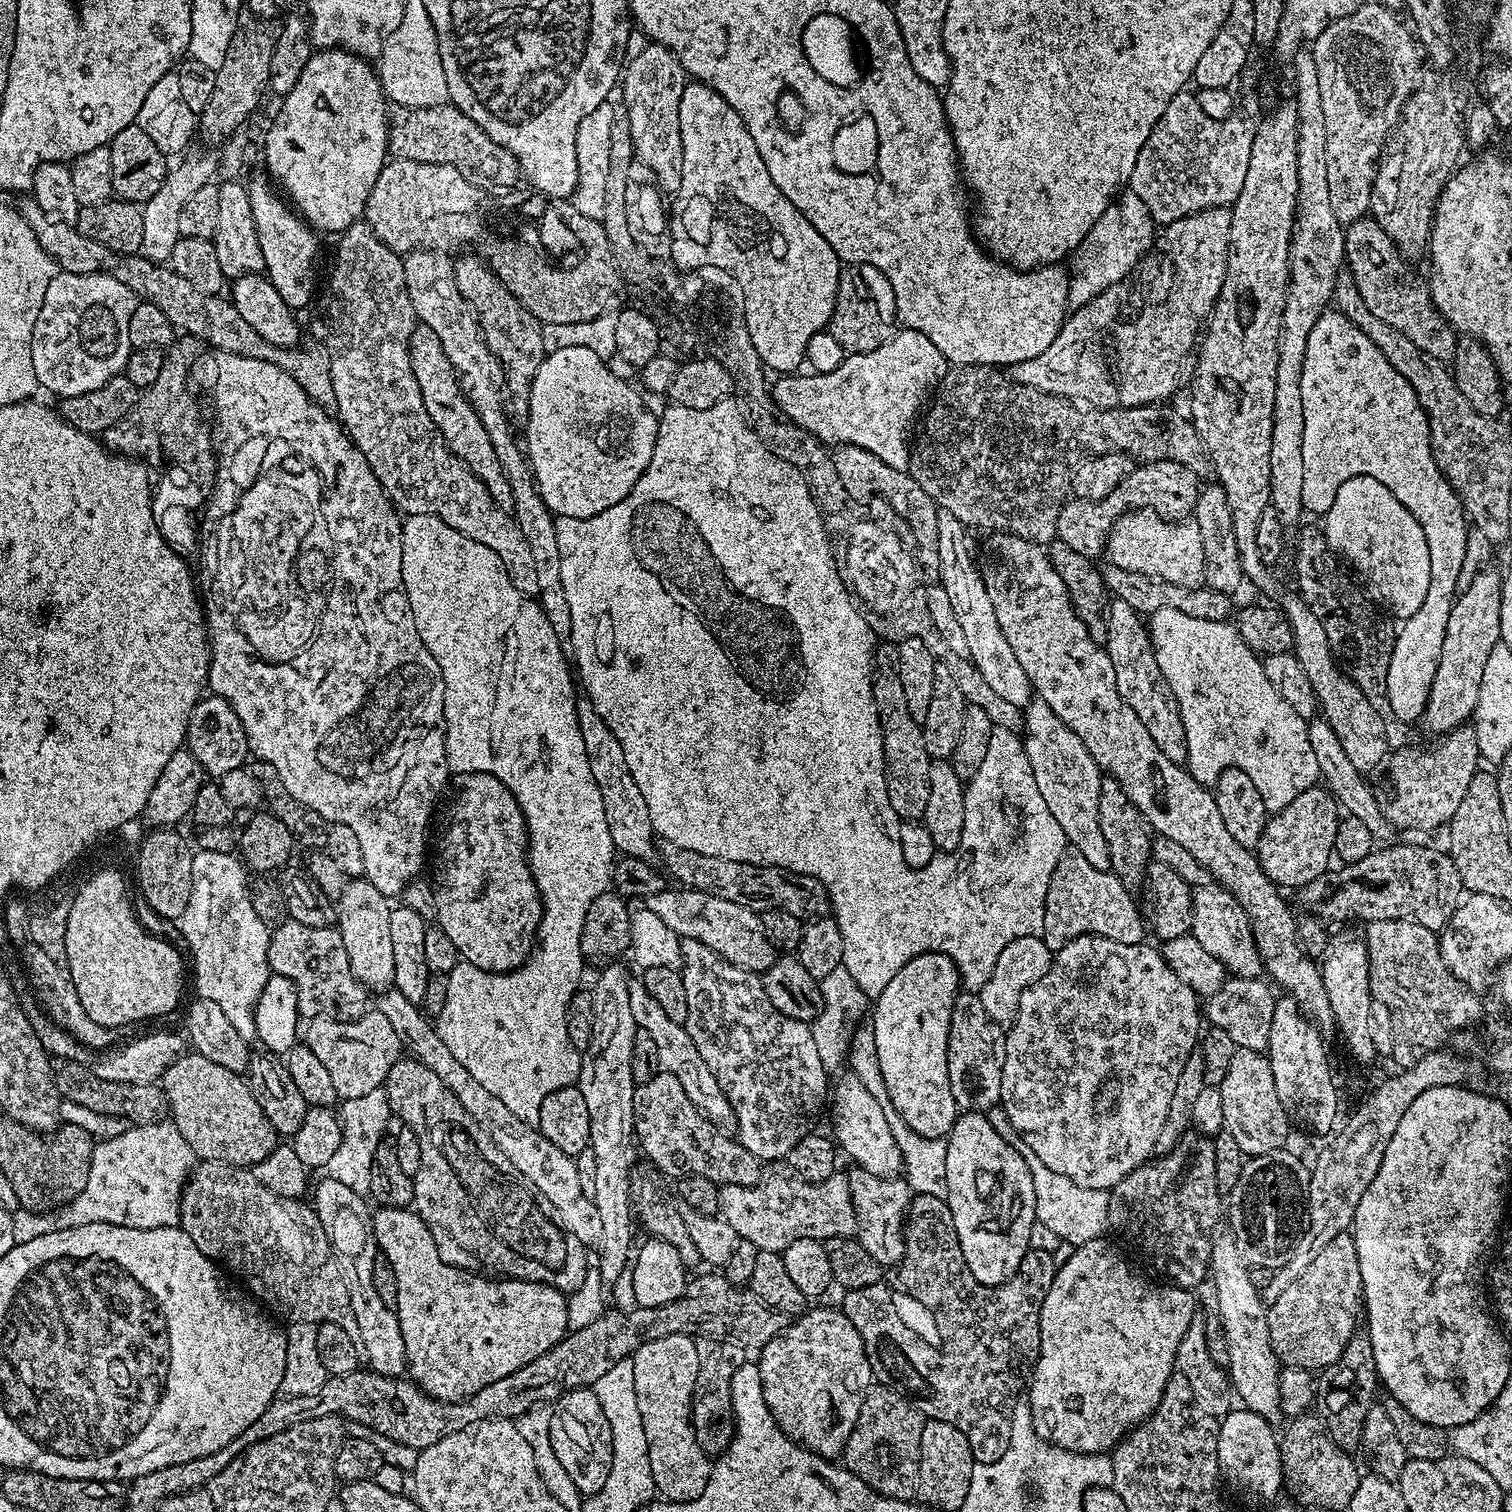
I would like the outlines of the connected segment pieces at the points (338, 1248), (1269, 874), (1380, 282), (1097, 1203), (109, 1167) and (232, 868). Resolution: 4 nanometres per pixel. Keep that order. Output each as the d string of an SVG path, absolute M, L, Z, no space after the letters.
M321 1180L314 1201L316 1217L318 1222L322 1222L322 1230L326 1230L326 1238L348 1287L354 1322L358 1322L358 1331L362 1333L362 1343L366 1346L367 1367L383 1376L403 1377L408 1359L400 1323L395 1311L388 1308L382 1298L378 1298L378 1290L374 1290L372 1285L374 1258L378 1254L376 1236L372 1232L373 1209L368 1209L369 1201L361 1193L350 1190L350 1186L342 1186L342 1182L337 1180Z
M1309 786L1298 794L1298 798L1290 802L1290 806L1280 812L1271 813L1262 830L1262 838L1254 850L1266 878L1273 880L1281 889L1299 890L1314 882L1314 878L1329 871L1331 864L1328 863L1334 860L1335 832L1338 830L1340 819L1336 798L1324 786Z
M1371 215L1344 228L1344 264L1354 278L1354 286L1358 286L1358 294L1362 294L1362 302L1366 302L1366 310L1370 310L1374 318L1382 318L1386 326L1402 330L1402 334L1406 334L1414 346L1426 350L1430 358L1452 361L1458 339L1457 329L1444 319L1444 313L1436 309L1429 281L1415 276L1408 269L1411 267L1402 259L1386 230L1382 230Z
M1034 1155L1027 1157L1028 1169L1034 1178L1034 1198L1036 1199L1036 1218L1048 1229L1054 1230L1058 1238L1068 1246L1079 1246L1099 1240L1108 1224L1108 1192L1100 1188L1087 1188L1070 1182L1062 1174L1054 1174L1042 1158Z
M161 1122L130 1126L122 1134L109 1140L101 1140L93 1147L90 1158L90 1178L86 1178L86 1186L82 1186L82 1194L75 1196L70 1203L64 1205L55 1214L31 1212L22 1207L16 1208L12 1212L14 1242L25 1244L42 1234L50 1234L74 1226L90 1226L94 1222L106 1222L114 1226L126 1226L138 1230L175 1228L180 1222L180 1193L184 1191L184 1184L192 1175L192 1169L197 1163L198 1157L193 1152L190 1142L182 1138L175 1124Z
M197 851L192 858L192 889L190 903L180 916L178 927L192 951L192 960L196 963L196 988L200 996L210 998L226 1014L226 1019L234 1025L234 1030L242 1034L249 1042L256 1040L254 1026L254 1010L258 998L262 994L262 986L266 986L270 969L268 966L268 925L254 914L254 906L250 906L250 876L245 865L235 855L228 853L210 853Z

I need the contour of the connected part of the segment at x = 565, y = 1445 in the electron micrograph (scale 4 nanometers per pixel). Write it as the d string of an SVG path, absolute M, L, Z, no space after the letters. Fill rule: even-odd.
M575 1388L565 1392L559 1400L555 1401L552 1408L550 1442L554 1446L554 1454L558 1454L558 1462L562 1462L566 1474L570 1474L574 1486L578 1486L581 1497L587 1498L598 1494L598 1490L606 1486L606 1477L610 1474L610 1462L612 1461L612 1435L610 1434L610 1422L606 1422L606 1414L602 1411L602 1402L598 1402L592 1388Z

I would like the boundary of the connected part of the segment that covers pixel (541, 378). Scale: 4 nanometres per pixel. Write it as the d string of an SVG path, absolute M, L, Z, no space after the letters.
M566 346L562 350L554 350L545 355L538 373L538 382L532 385L532 397L526 425L526 431L528 431L526 455L532 466L532 474L536 477L539 490L544 496L546 506L556 516L590 518L594 514L602 514L602 510L610 510L610 506L622 502L622 498L626 498L626 494L630 494L630 490L634 490L638 478L642 478L642 474L650 466L650 460L654 454L654 444L658 434L657 413L655 411L652 413L644 405L643 398L645 399L645 397L639 391L636 393L622 377L615 376L604 363L606 363L605 357L594 354L594 350L586 350L586 346Z

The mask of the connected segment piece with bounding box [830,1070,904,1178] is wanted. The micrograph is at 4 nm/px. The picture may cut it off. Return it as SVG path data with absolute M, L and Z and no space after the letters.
M845 1071L845 1076L840 1081L835 1081L830 1092L830 1108L836 1113L832 1120L836 1123L835 1143L839 1151L844 1152L853 1161L855 1167L864 1168L875 1176L886 1176L896 1178L901 1175L904 1162L903 1155L899 1153L898 1146L894 1142L894 1137L890 1134L888 1123L882 1109L877 1105L862 1080L856 1077L852 1071Z

